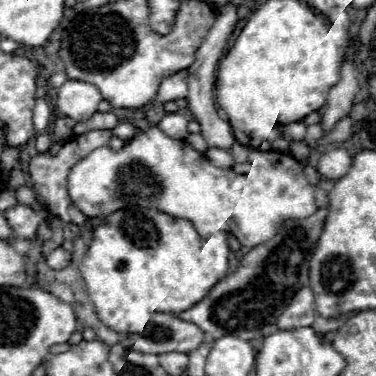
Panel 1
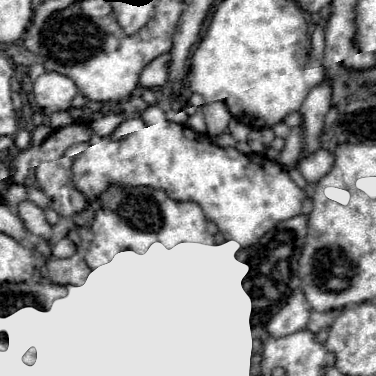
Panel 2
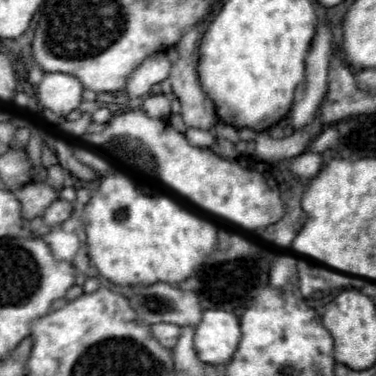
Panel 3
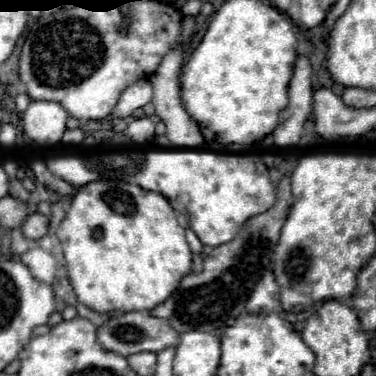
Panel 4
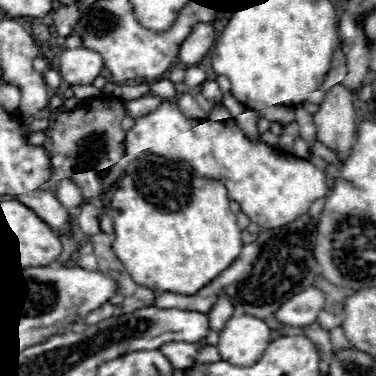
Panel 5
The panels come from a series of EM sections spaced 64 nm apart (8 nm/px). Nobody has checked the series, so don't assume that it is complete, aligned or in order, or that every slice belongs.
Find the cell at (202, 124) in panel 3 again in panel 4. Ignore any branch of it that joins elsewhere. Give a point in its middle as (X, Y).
(181, 130)

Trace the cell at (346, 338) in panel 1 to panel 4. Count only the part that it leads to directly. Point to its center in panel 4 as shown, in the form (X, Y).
(340, 346)

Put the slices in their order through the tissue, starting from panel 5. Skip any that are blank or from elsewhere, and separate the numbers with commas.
5, 2, 1, 4, 3

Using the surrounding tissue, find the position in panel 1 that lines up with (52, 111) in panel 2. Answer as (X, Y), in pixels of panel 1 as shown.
(75, 114)

